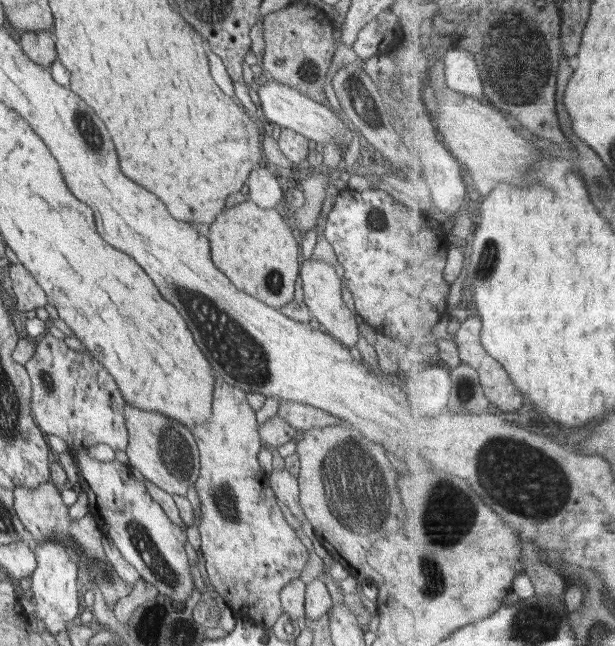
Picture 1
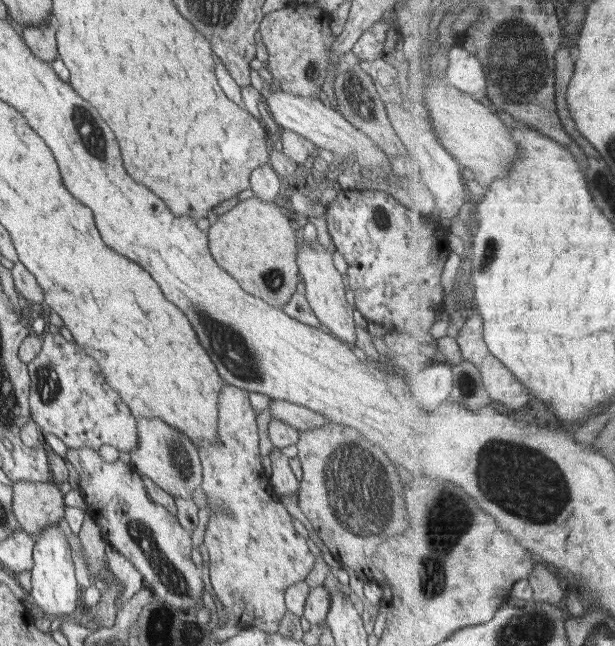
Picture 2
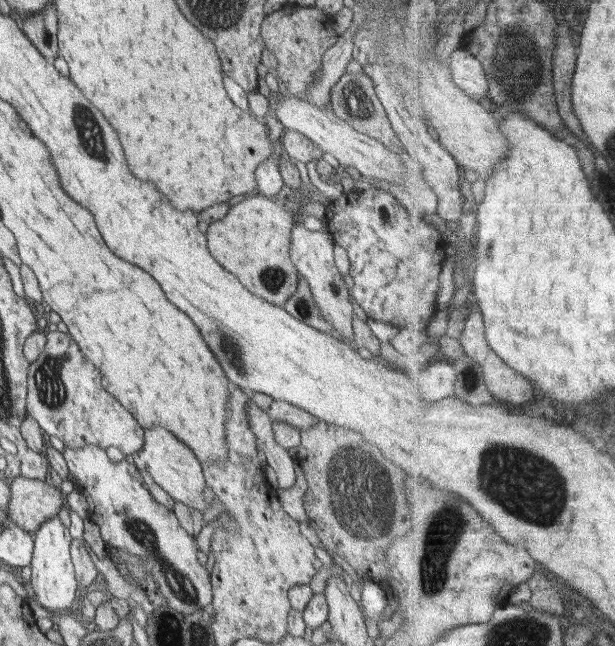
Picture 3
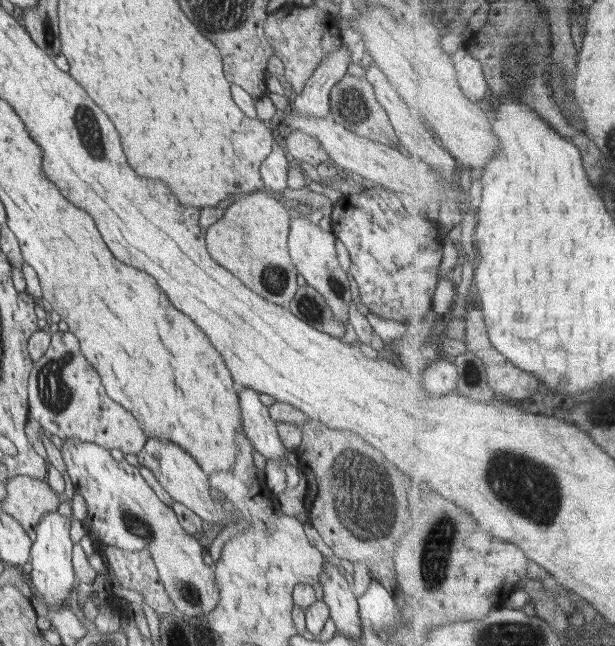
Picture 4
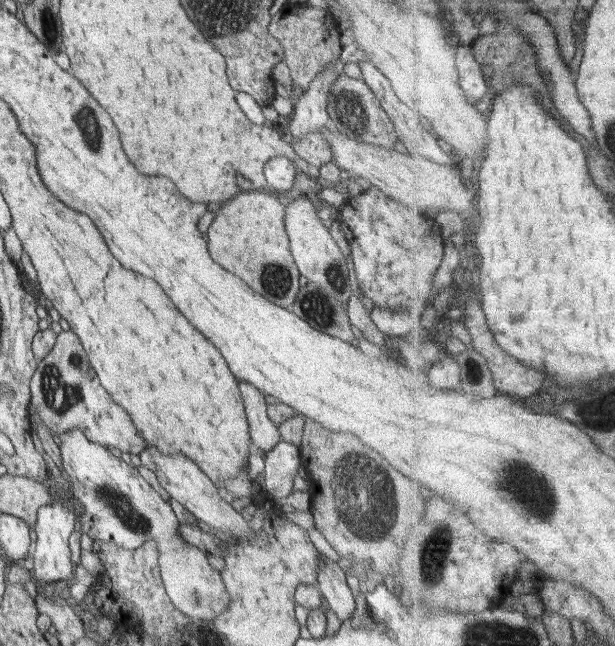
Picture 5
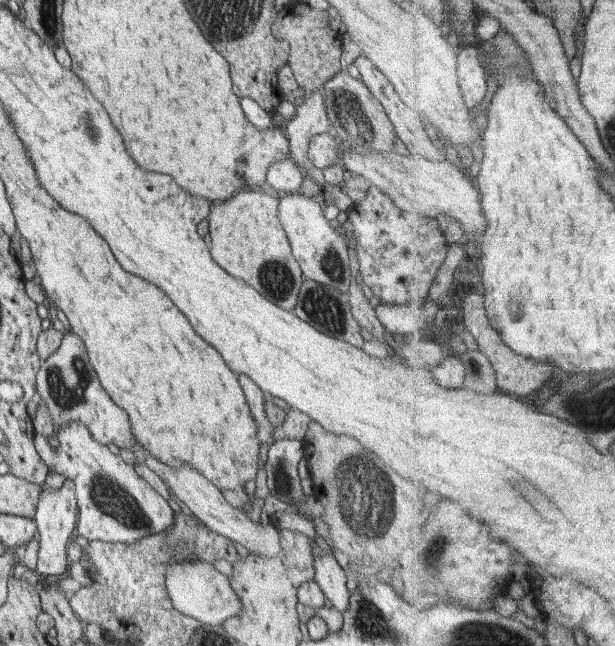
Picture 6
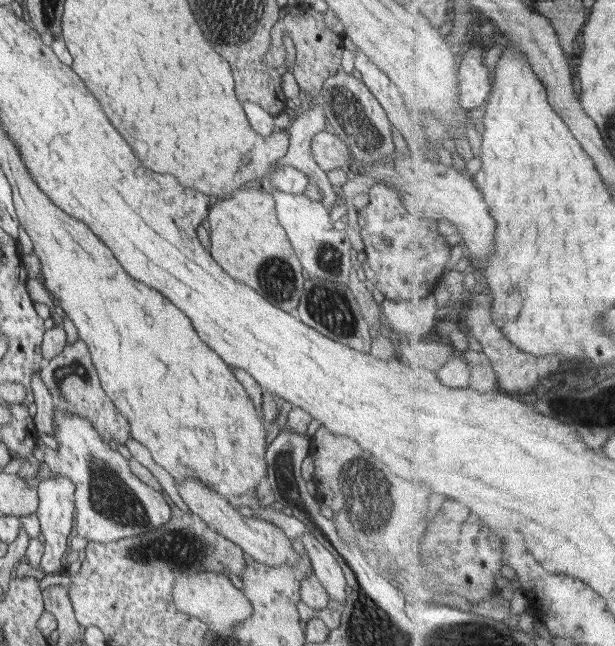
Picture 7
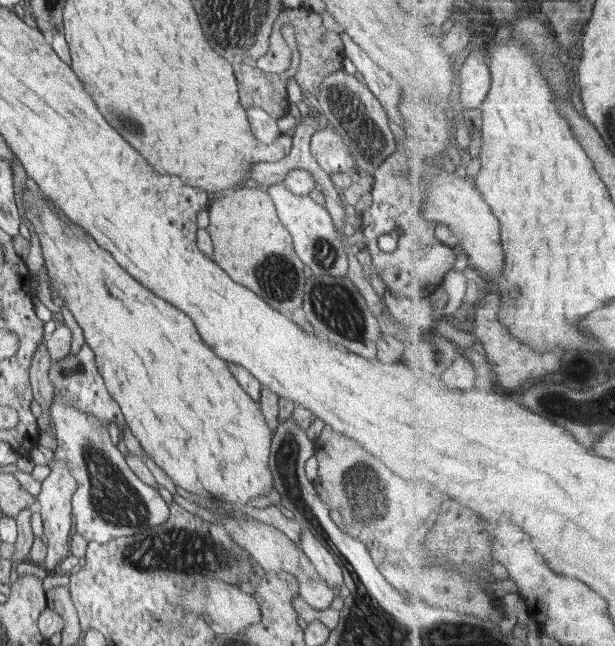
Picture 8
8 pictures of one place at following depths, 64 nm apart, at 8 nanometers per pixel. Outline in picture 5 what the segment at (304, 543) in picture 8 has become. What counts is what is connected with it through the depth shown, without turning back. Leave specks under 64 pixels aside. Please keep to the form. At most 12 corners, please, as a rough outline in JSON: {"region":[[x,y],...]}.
{"region":[[322,556],[316,584],[336,616],[355,609],[349,575]]}

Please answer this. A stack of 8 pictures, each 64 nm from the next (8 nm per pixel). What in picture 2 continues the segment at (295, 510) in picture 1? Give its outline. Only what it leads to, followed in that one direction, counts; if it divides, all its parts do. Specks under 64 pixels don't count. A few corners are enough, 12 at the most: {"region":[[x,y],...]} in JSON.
{"region":[[278,447],[269,458],[269,483],[280,500],[298,493],[299,480]]}

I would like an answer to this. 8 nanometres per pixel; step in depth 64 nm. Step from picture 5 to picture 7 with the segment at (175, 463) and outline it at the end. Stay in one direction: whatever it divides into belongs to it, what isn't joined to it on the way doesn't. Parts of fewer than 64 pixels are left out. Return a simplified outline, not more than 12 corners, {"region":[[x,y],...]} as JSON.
{"region":[[175,480],[189,510],[266,566],[297,564],[276,525],[240,513],[195,480]]}

